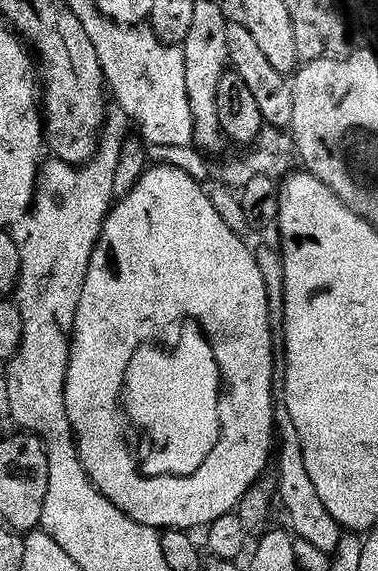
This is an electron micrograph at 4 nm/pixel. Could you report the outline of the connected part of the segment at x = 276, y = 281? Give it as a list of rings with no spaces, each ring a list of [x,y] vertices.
[[[257,247],[255,251],[256,261],[259,263],[259,271],[262,272],[263,281],[267,286],[268,297],[268,318],[271,324],[272,349],[273,349],[273,375],[272,375],[272,395],[273,395],[273,426],[279,442],[279,454],[277,457],[277,497],[283,503],[287,511],[289,521],[293,527],[292,532],[300,537],[313,548],[331,555],[337,549],[343,530],[334,519],[327,507],[323,504],[323,499],[319,498],[319,493],[315,488],[315,483],[307,474],[306,459],[303,455],[303,443],[299,439],[299,433],[295,429],[294,419],[287,408],[286,393],[286,273],[285,265],[281,261],[278,250],[269,247]]]

